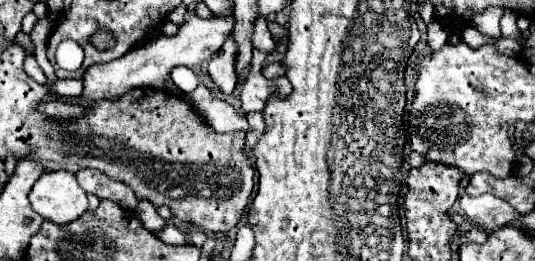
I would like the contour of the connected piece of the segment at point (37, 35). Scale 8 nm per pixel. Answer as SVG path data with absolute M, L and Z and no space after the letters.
M48 18L38 20L36 26L34 26L34 30L30 32L30 40L34 42L34 56L36 56L38 64L40 64L40 68L44 70L44 74L48 76L48 80L56 80L54 72L50 72L50 62L46 58L46 42L48 42L48 32L50 32L48 28L50 28Z

